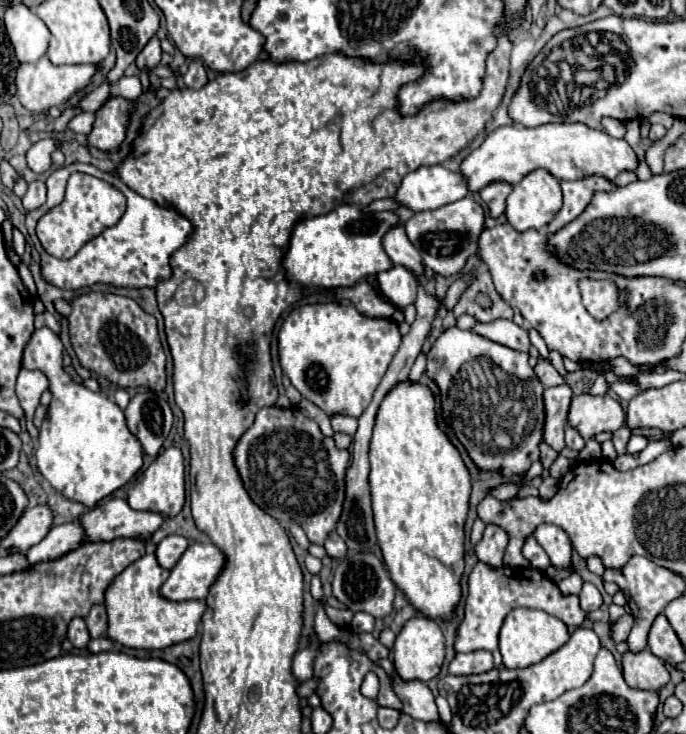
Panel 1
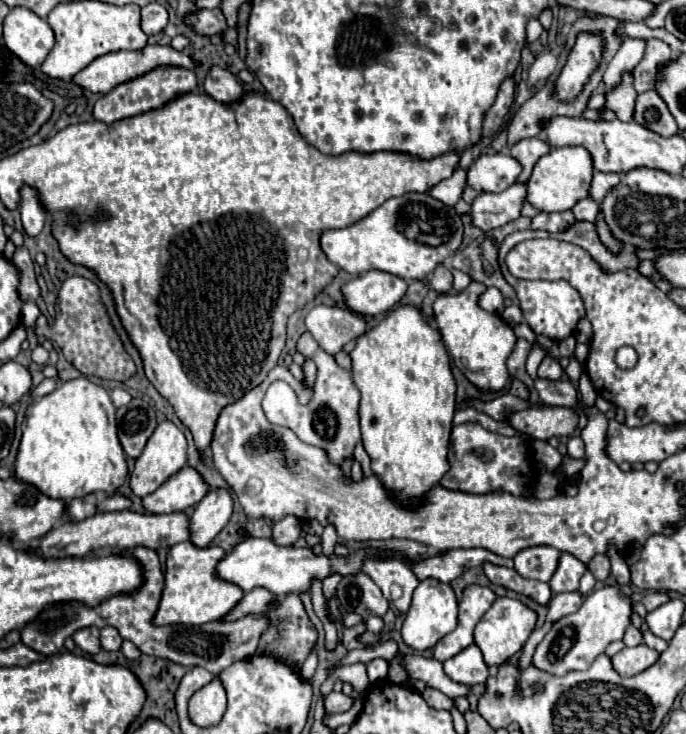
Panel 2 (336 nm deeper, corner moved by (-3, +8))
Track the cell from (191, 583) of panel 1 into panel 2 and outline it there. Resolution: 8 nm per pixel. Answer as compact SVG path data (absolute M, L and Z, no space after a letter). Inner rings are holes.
M247 538L243 542L239 542L231 552L227 552L217 568L215 574L231 584L237 584L243 592L251 592L253 588L265 588L275 596L283 596L287 592L297 592L301 594L303 590L309 588L311 578L325 578L331 572L339 572L341 576L347 576L351 572L359 572L361 570L361 562L365 558L369 558L371 554L379 554L379 550L359 550L355 554L349 554L347 558L337 558L331 556L313 556L311 548L279 548L277 544L271 544L269 538Z

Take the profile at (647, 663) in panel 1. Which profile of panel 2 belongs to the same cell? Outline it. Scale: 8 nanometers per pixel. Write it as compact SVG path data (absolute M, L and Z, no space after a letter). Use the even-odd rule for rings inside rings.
M639 644L635 648L623 648L621 652L617 652L611 662L613 668L621 674L621 676L635 676L643 670L647 670L649 666L653 666L659 660L659 652L655 652L653 648Z

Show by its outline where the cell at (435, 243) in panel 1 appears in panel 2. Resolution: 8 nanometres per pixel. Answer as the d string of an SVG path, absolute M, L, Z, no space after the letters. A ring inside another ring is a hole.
M513 184L499 194L479 194L471 202L471 224L483 232L501 228L503 224L519 218L525 200L525 184Z

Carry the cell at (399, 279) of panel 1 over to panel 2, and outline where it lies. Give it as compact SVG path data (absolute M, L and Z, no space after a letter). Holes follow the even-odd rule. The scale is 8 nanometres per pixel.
M369 270L343 286L347 306L363 316L377 316L393 310L407 292L407 282L399 276Z

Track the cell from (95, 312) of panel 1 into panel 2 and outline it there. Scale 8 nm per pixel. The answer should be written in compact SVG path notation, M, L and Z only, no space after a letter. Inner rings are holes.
M73 276L63 282L57 296L57 316L55 324L51 326L51 340L61 348L63 356L85 376L125 382L137 374L135 362L127 354L117 330L113 328L107 306L101 302L97 284L83 276Z

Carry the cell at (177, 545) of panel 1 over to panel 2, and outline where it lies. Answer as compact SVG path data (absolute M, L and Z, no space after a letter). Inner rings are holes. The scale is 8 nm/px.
M219 488L207 492L207 496L197 504L193 516L189 518L189 540L197 548L207 548L219 530L227 524L233 512L233 502L227 490Z

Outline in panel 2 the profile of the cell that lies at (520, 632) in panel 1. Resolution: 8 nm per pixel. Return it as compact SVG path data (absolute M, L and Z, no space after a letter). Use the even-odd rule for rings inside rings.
M499 598L495 604L485 612L485 616L479 620L475 628L475 644L481 648L485 662L489 666L501 666L507 662L511 656L515 656L523 644L529 640L531 632L535 630L537 624L537 612L533 612L529 606L525 606L521 600L515 598Z

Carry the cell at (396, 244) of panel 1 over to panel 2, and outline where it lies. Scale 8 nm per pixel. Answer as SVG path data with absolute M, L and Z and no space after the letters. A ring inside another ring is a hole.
M439 264L439 266L435 268L435 272L429 276L429 284L431 284L431 288L437 290L437 292L447 292L447 290L451 290L451 286L453 286L453 276L451 276L449 268L445 268L443 264Z

